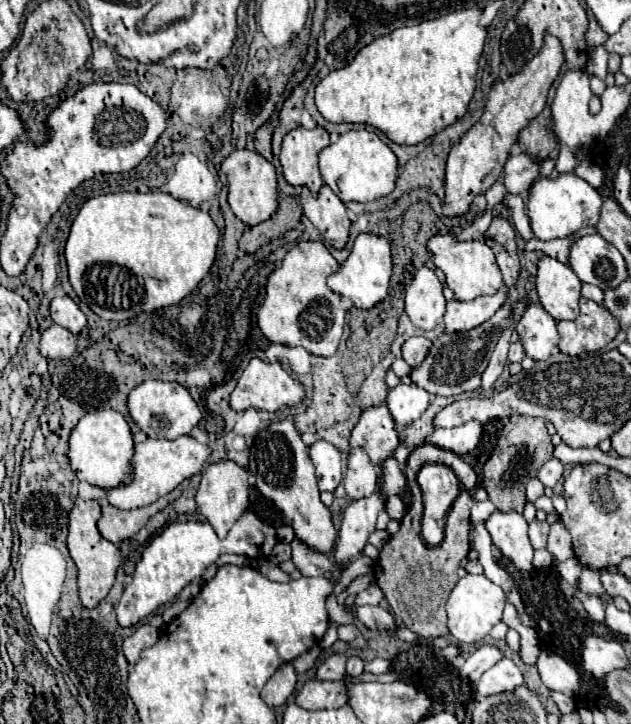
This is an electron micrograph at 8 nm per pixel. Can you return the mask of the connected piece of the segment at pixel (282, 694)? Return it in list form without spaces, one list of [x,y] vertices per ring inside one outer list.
[[[282,664],[272,678],[266,682],[262,690],[262,700],[270,706],[276,708],[288,700],[288,696],[296,690],[296,672],[292,664]]]

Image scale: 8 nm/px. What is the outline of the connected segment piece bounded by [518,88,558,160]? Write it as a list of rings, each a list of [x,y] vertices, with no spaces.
[[[550,88],[550,96],[548,96],[548,104],[544,106],[544,110],[528,122],[528,126],[524,126],[520,130],[520,136],[518,136],[518,144],[522,148],[524,154],[530,154],[530,156],[538,156],[540,160],[546,160],[550,156],[556,154],[558,150],[558,144],[556,144],[556,138],[552,136],[552,132],[546,130],[546,124],[550,122],[550,102],[554,98],[554,88]]]

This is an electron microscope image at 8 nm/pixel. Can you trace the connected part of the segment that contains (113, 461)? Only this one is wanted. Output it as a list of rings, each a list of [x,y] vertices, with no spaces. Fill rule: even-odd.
[[[110,408],[84,414],[70,432],[70,442],[68,442],[70,466],[76,472],[78,480],[84,480],[92,486],[110,488],[120,482],[128,484],[132,452],[134,452],[134,442],[130,426],[122,414]]]

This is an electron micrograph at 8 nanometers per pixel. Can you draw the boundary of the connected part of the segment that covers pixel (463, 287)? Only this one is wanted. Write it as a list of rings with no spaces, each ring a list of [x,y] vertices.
[[[452,232],[434,234],[428,240],[428,254],[434,260],[434,266],[444,272],[446,284],[458,300],[474,300],[478,296],[490,296],[502,286],[502,274],[496,264],[494,252],[482,240],[458,242],[458,238]]]

